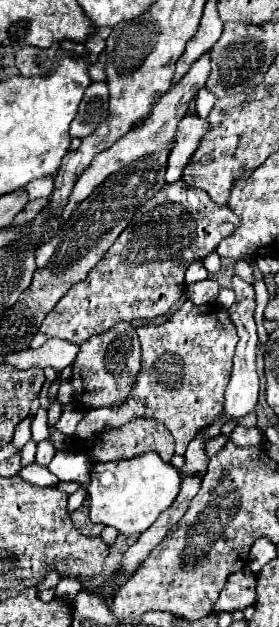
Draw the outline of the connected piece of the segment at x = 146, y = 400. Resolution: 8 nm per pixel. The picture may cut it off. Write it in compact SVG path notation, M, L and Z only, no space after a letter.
M186 299L164 323L138 327L138 337L142 345L142 371L132 393L118 409L86 411L74 435L78 439L90 439L90 435L108 425L128 423L134 417L150 417L170 429L176 439L176 453L184 455L192 437L212 425L224 411L224 393L238 341L236 327L228 311L218 303L194 305Z

